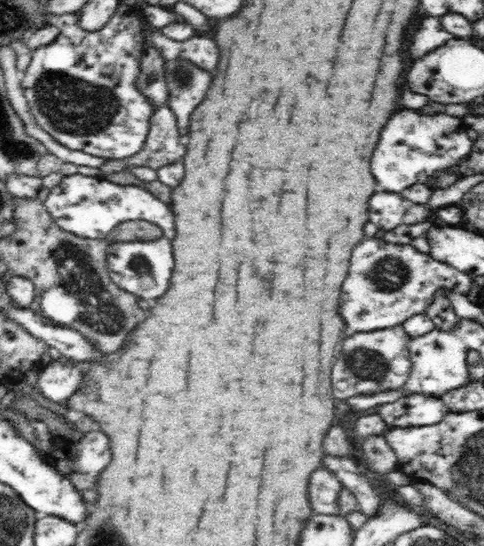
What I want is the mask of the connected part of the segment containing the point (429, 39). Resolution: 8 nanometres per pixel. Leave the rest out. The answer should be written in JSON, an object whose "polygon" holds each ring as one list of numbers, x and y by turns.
{"polygon":[[428,16,428,19,422,19,418,27,412,31,408,53,417,60,452,38,452,34,442,26,440,17]]}

